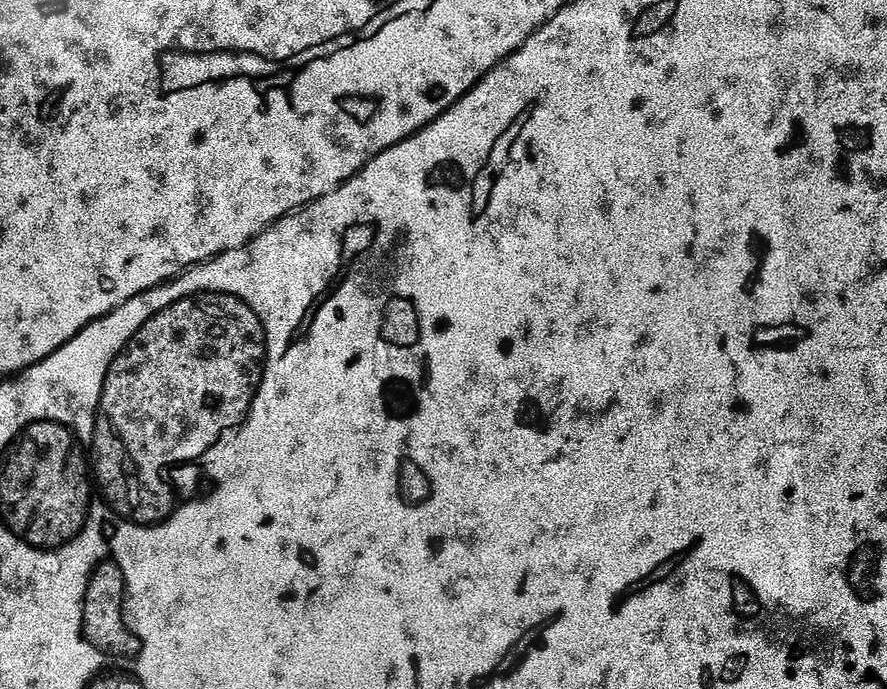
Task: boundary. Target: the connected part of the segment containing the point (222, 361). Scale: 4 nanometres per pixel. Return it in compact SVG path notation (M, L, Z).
M202 292L195 297L179 300L174 306L150 318L150 322L146 322L146 326L138 330L136 337L110 366L102 390L100 411L96 413L96 437L93 438L92 444L90 440L90 452L94 457L94 480L106 502L106 510L110 510L110 514L114 514L114 518L117 521L121 520L130 530L142 530L143 533L147 533L168 529L168 524L175 522L176 516L183 514L187 503L194 498L194 493L180 481L180 476L184 476L184 472L190 470L200 472L200 468L204 468L204 460L208 460L208 456L212 456L216 448L224 448L234 440L232 436L236 424L244 424L244 418L248 418L248 414L252 414L254 410L254 398L262 390L262 378L266 376L267 361L266 330L258 314L254 314L254 310L250 310L250 306L246 306L246 302L242 302L236 296L223 296L220 292Z

